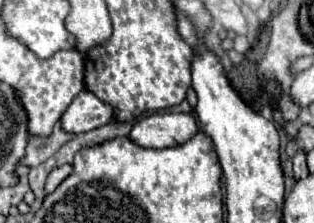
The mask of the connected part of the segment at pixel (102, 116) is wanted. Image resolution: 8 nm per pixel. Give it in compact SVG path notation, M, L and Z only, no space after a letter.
M81 90L69 108L61 116L61 128L69 134L89 132L93 128L105 126L113 120L113 108L103 104L95 94L89 90Z

